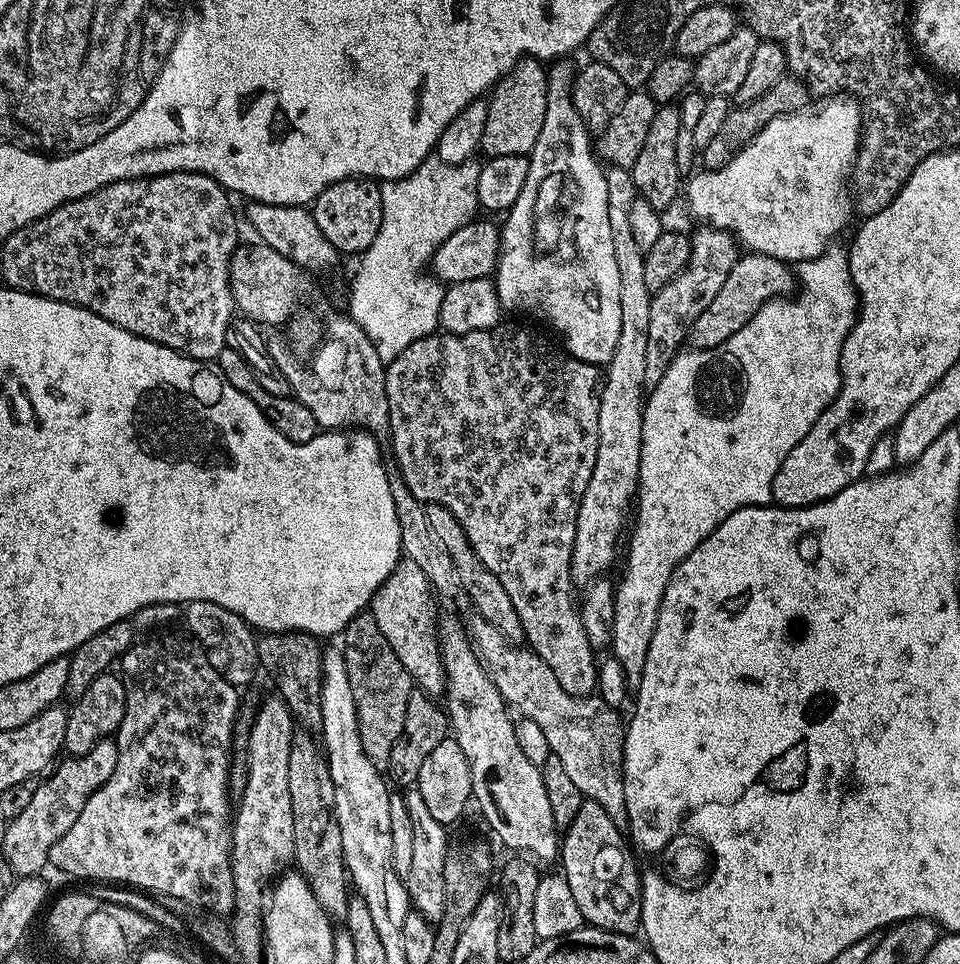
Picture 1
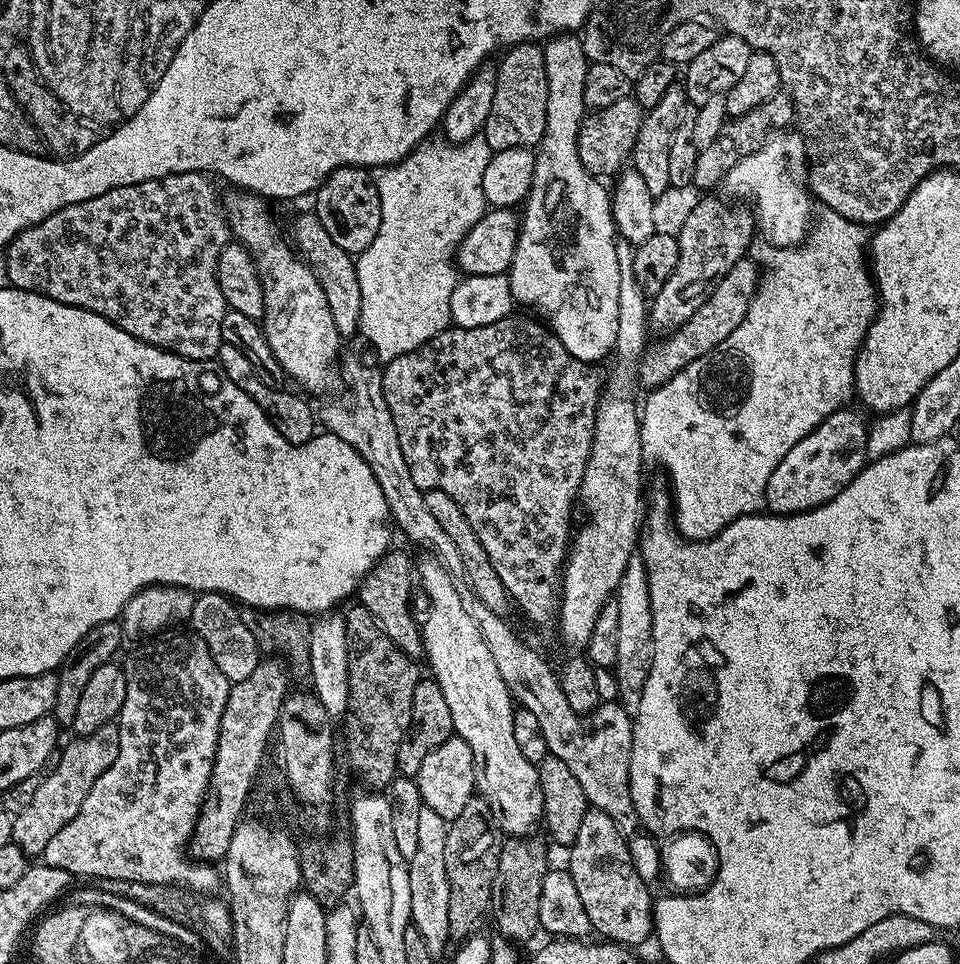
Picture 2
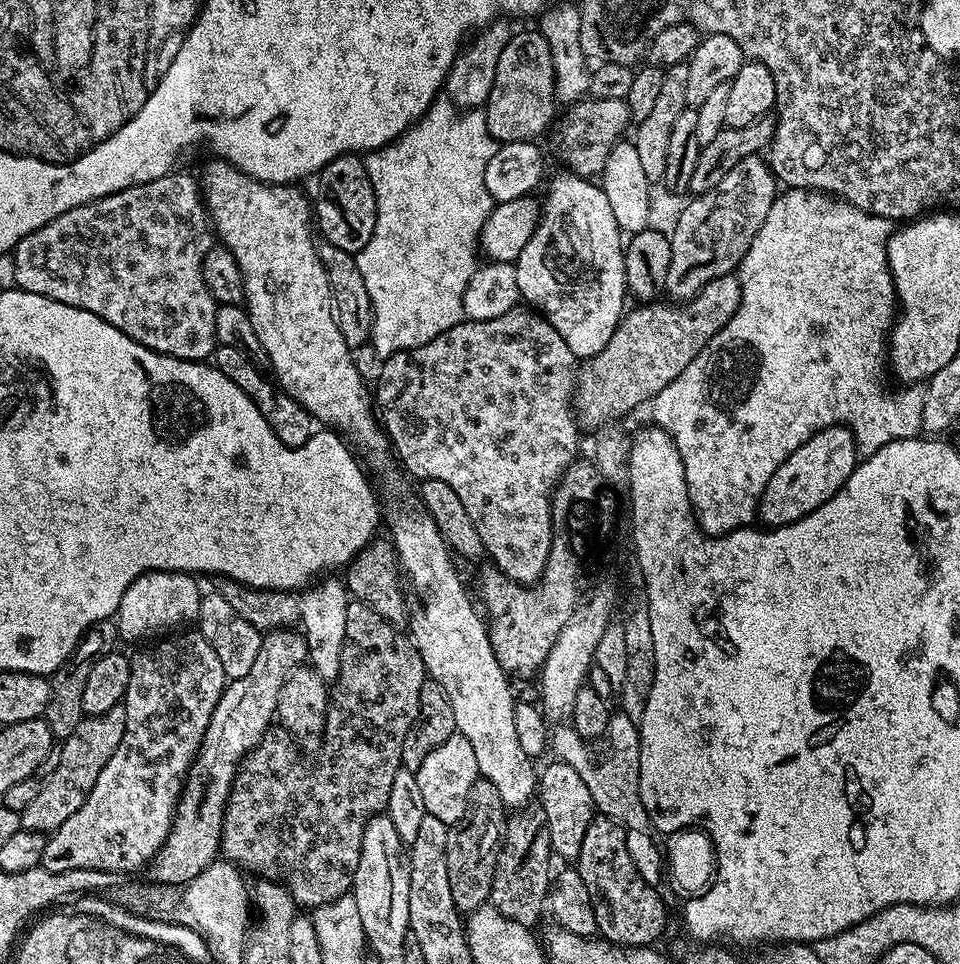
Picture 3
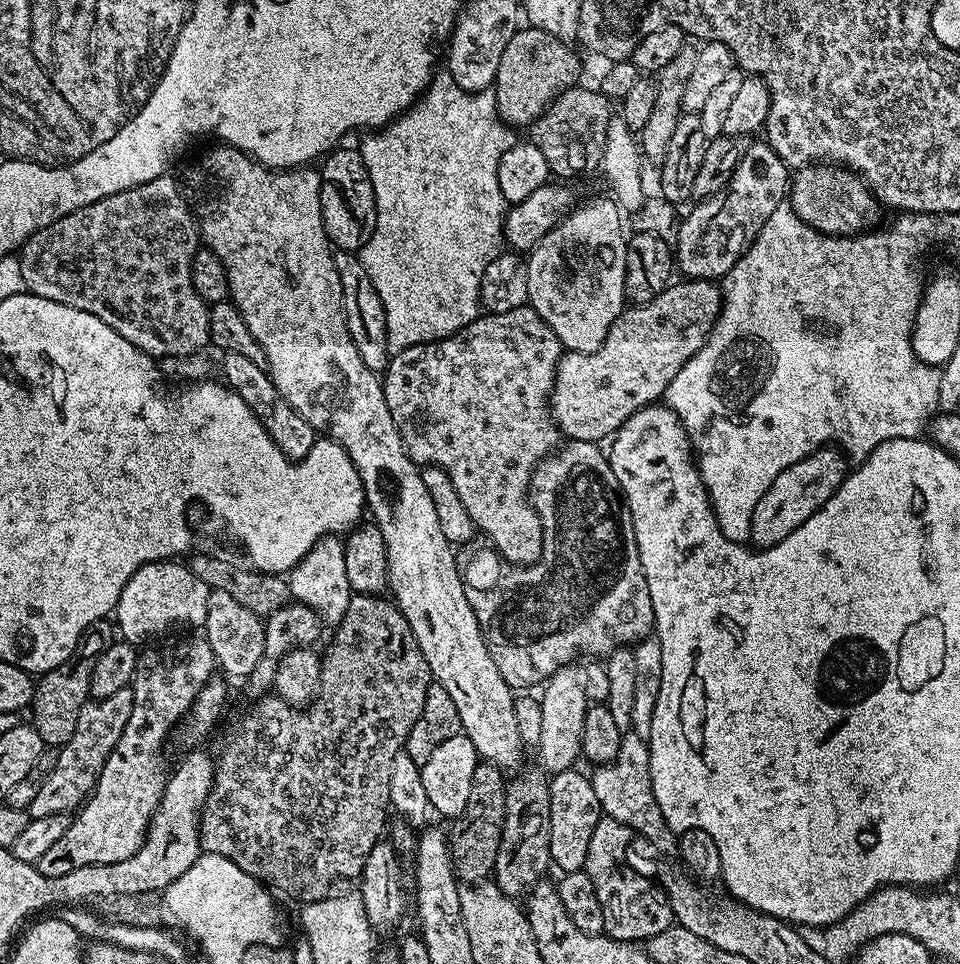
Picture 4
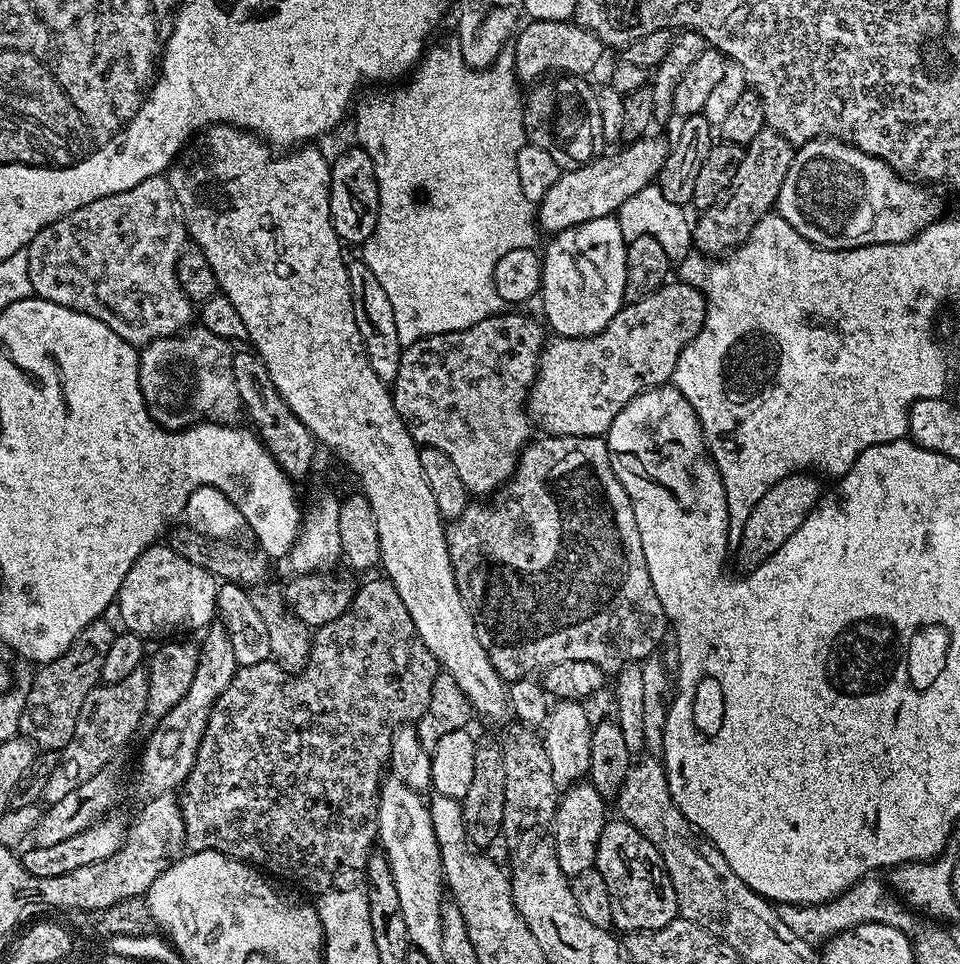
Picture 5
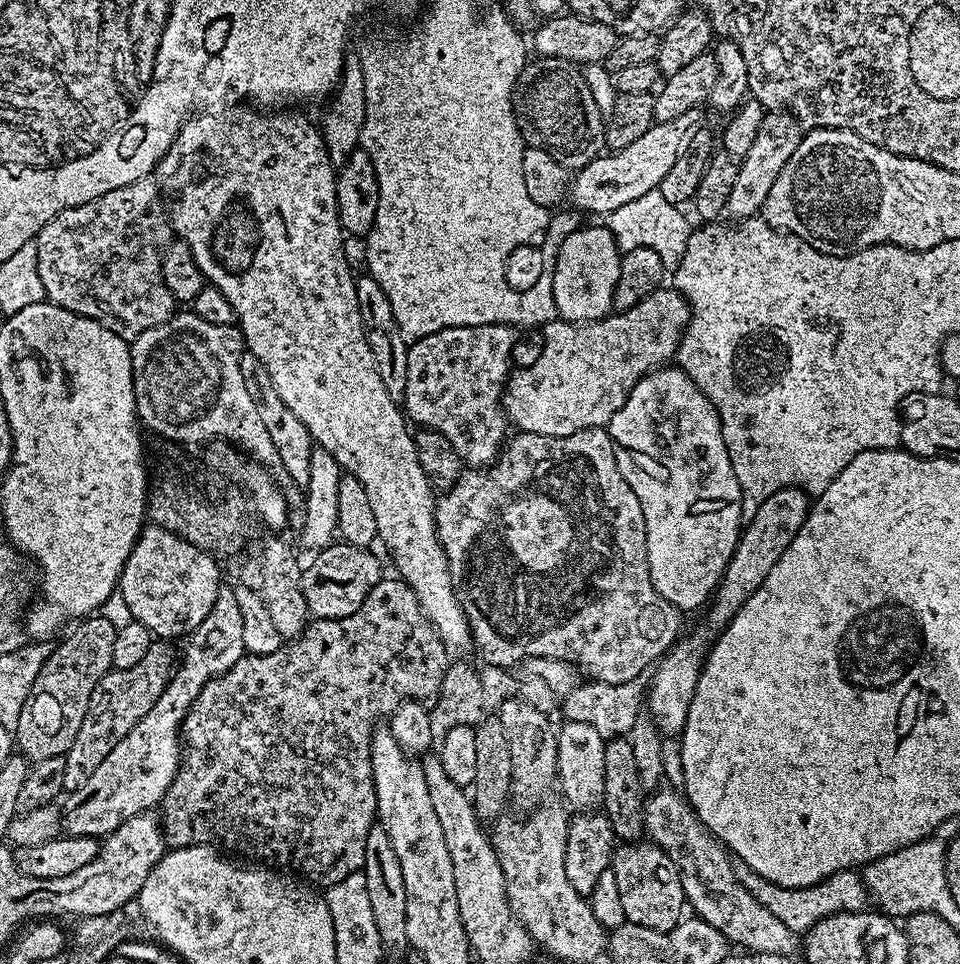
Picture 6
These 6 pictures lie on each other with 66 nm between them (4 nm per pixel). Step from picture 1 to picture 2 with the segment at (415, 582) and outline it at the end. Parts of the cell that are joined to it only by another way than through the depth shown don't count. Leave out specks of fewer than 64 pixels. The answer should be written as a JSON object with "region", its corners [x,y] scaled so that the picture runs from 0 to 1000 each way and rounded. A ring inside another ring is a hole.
{"region":[[[409,567],[400,574],[394,584],[386,586],[379,602],[373,611],[374,630],[385,633],[390,645],[425,680],[438,683],[442,680],[442,661],[439,648],[435,646],[435,639],[429,636],[429,606],[431,610],[431,581],[424,577],[419,570]]]}

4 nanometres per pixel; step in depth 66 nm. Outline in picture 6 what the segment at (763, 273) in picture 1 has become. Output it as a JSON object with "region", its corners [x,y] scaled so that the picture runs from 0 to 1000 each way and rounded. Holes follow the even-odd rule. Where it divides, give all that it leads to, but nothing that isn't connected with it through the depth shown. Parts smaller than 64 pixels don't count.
{"region":[[[689,297],[672,311],[665,313],[665,317],[651,324],[634,326],[628,332],[611,332],[608,336],[582,330],[573,333],[565,340],[567,358],[563,361],[563,370],[551,382],[543,386],[534,385],[529,391],[523,412],[526,433],[541,447],[566,452],[589,452],[611,444],[629,444],[638,437],[640,429],[648,425],[663,397],[703,370],[720,328],[716,309],[705,303],[703,298]]]}

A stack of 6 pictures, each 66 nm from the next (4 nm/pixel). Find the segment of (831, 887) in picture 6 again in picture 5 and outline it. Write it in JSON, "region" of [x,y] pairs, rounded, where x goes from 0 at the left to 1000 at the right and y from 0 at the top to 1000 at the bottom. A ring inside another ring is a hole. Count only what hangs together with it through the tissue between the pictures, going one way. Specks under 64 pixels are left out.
{"region":[[[901,911],[893,917],[886,917],[876,929],[870,929],[859,938],[808,938],[808,947],[815,952],[815,956],[819,956],[819,961],[823,961],[823,965],[827,965],[827,969],[831,969],[831,973],[847,981],[857,980],[859,975],[872,971],[874,967],[906,956],[931,961],[935,965],[949,968],[956,953],[955,947],[920,912],[913,912],[917,911]]]}

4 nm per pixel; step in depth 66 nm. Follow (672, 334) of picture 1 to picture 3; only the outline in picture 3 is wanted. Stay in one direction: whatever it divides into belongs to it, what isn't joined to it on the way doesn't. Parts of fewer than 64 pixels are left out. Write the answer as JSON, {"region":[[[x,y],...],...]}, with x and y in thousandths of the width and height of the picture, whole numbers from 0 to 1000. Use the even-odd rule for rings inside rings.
{"region":[[[795,161],[773,164],[744,197],[730,203],[721,203],[715,218],[698,244],[700,267],[698,284],[694,284],[692,303],[701,312],[722,311],[740,293],[764,285],[771,277],[771,269],[777,263],[785,243],[798,230],[802,214],[810,202],[810,188]]]}

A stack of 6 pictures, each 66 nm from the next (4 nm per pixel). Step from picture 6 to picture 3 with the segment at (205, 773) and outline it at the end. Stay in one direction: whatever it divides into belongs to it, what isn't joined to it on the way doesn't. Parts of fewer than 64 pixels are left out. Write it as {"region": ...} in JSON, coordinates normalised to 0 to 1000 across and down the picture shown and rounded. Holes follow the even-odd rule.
{"region":[[[364,626],[354,698],[344,714],[338,760],[331,772],[333,785],[329,794],[320,797],[317,793],[308,793],[309,773],[304,763],[296,754],[284,753],[275,760],[269,774],[265,774],[254,785],[242,813],[238,835],[233,837],[229,866],[232,891],[255,904],[269,905],[270,910],[291,911],[314,943],[340,940],[366,926],[381,853],[403,839],[410,803],[419,796],[419,770],[427,753],[438,746],[435,720],[440,720],[444,704],[442,688],[432,668],[417,655],[414,648],[398,641],[398,637],[385,633],[385,629]]]}

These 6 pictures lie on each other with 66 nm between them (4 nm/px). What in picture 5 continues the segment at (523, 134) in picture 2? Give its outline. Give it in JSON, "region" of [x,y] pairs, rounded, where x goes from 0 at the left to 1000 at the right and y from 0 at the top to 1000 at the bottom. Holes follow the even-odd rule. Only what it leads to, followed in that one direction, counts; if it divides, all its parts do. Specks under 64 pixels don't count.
{"region":[[[551,20],[549,24],[550,26],[546,25],[535,37],[533,59],[538,65],[539,84],[558,85],[572,77],[591,77],[608,81],[614,78],[611,75],[620,73],[625,57],[631,54],[631,48],[618,33],[596,21]]]}

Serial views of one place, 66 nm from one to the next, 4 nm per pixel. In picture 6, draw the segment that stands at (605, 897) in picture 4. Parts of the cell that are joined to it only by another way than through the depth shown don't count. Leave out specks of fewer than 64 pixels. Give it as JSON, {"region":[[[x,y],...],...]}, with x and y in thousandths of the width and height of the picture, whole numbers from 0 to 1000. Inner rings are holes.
{"region":[[[678,873],[647,874],[639,883],[635,899],[643,909],[645,930],[648,932],[653,957],[677,961],[677,965],[693,967],[701,963],[714,949],[715,935],[708,904],[684,876]]]}

